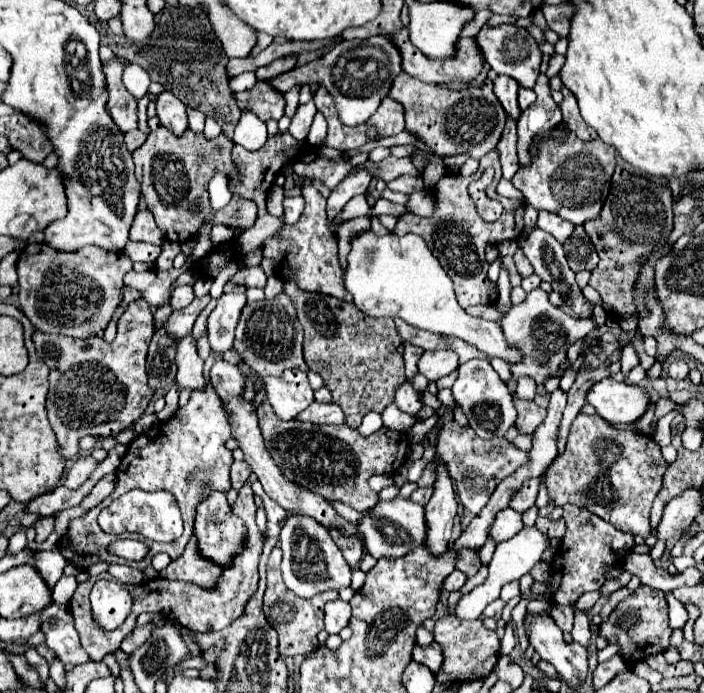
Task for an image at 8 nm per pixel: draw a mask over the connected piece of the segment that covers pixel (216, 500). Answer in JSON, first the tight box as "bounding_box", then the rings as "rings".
{"bounding_box":[194,490,244,566],"rings":[[[214,490],[200,502],[200,506],[196,508],[194,534],[198,538],[200,552],[206,558],[212,558],[220,566],[228,566],[228,562],[232,562],[232,554],[236,554],[236,550],[240,550],[240,542],[244,540],[244,524],[240,522],[240,518],[236,518],[232,514],[232,510],[226,502],[226,494]]]}

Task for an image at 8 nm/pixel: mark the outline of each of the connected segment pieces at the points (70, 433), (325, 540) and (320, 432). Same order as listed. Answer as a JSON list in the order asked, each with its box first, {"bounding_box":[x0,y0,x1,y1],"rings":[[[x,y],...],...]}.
[{"bounding_box":[34,300,154,460],"rings":[[[136,300],[130,302],[124,310],[124,314],[118,320],[118,334],[114,342],[104,342],[100,336],[92,336],[86,340],[76,340],[64,334],[44,334],[34,332],[34,344],[40,358],[50,368],[50,390],[46,398],[46,410],[48,420],[52,424],[52,430],[58,438],[60,456],[64,460],[72,460],[80,452],[80,438],[92,434],[92,436],[116,436],[122,430],[130,428],[146,410],[148,400],[152,398],[152,390],[148,390],[148,378],[146,378],[146,352],[148,344],[154,336],[154,320],[148,302]]]},{"bounding_box":[280,516,352,598],"rings":[[[292,516],[286,520],[286,526],[280,534],[280,548],[284,552],[282,558],[282,578],[286,588],[290,588],[300,598],[312,598],[324,590],[340,590],[348,588],[352,582],[352,570],[344,560],[340,548],[330,538],[328,530],[320,526],[314,518]]]},{"bounding_box":[258,402,408,512],"rings":[[[268,402],[258,408],[258,424],[264,444],[280,466],[282,474],[328,500],[338,500],[350,508],[362,512],[376,506],[376,492],[368,488],[372,474],[394,474],[406,460],[408,436],[390,428],[380,428],[372,436],[364,438],[350,426],[316,426],[298,420],[280,420]]]}]

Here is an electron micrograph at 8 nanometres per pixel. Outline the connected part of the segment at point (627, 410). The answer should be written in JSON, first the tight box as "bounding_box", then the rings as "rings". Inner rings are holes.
{"bounding_box":[586,378,650,426],"rings":[[[604,378],[588,390],[586,402],[596,408],[596,414],[618,426],[638,420],[646,412],[650,398],[640,386]]]}

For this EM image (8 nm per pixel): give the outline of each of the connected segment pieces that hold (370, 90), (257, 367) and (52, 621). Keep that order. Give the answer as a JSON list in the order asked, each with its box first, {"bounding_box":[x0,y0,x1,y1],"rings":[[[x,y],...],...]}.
[{"bounding_box":[270,36,402,126],"rings":[[[372,36],[366,40],[344,40],[336,44],[328,54],[308,64],[296,66],[280,78],[270,80],[280,92],[288,92],[294,84],[318,82],[334,98],[340,122],[346,126],[364,124],[380,106],[382,98],[388,96],[394,78],[402,72],[402,56],[398,46],[388,36]]]},{"bounding_box":[234,294,308,378],"rings":[[[278,294],[274,300],[252,302],[242,310],[236,328],[234,348],[240,352],[244,364],[252,366],[258,376],[280,378],[286,368],[298,368],[308,372],[308,364],[302,358],[302,326],[286,294]]]},{"bounding_box":[40,604,90,666],"rings":[[[54,604],[46,608],[40,618],[40,630],[46,636],[46,646],[52,648],[64,664],[76,666],[90,662],[88,654],[84,654],[84,648],[80,646],[80,638],[74,628],[72,612],[68,610],[68,606]]]}]

